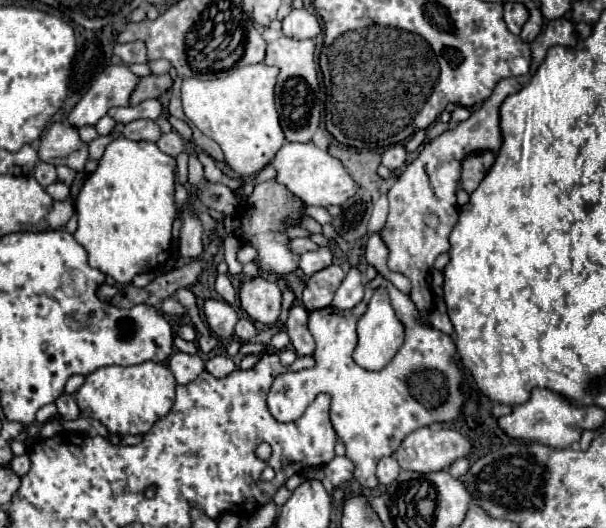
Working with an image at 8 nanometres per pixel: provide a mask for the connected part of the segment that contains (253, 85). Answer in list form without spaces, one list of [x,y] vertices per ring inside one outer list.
[[[256,63],[248,67],[234,67],[226,77],[208,81],[186,77],[182,83],[182,107],[186,117],[206,137],[214,139],[222,147],[226,163],[238,177],[246,179],[260,173],[274,153],[286,143],[274,105],[276,77],[276,67]]]

